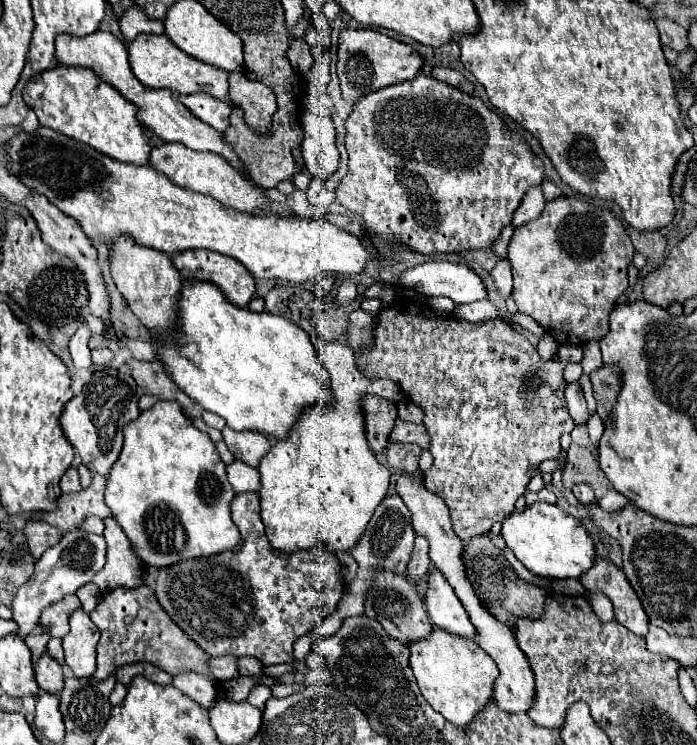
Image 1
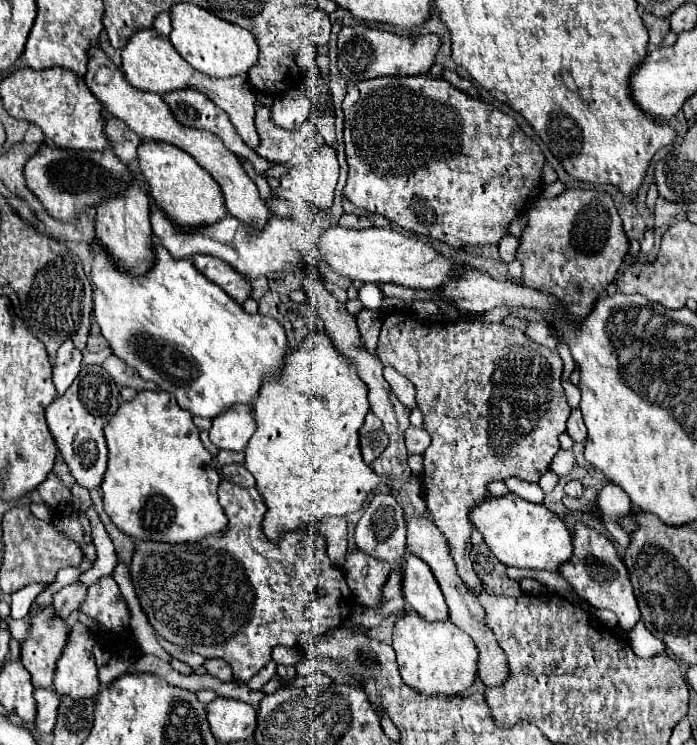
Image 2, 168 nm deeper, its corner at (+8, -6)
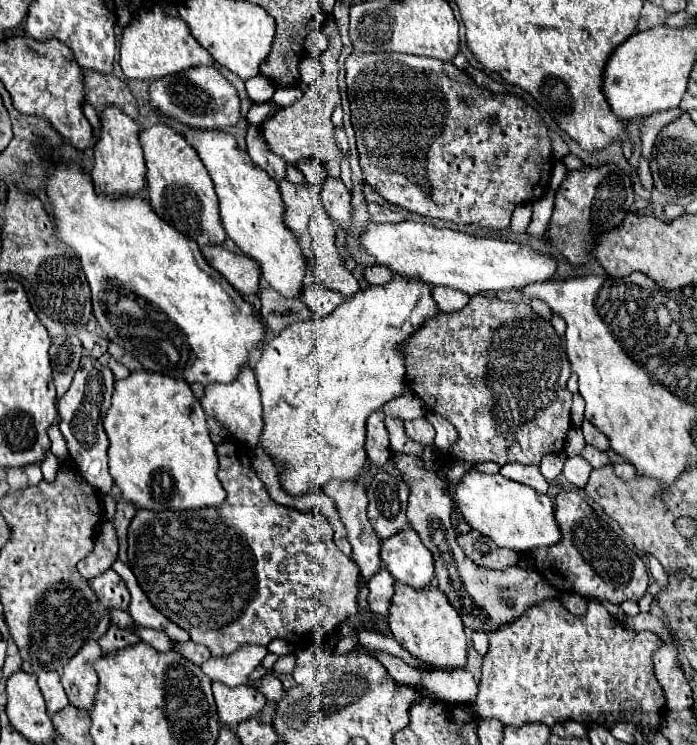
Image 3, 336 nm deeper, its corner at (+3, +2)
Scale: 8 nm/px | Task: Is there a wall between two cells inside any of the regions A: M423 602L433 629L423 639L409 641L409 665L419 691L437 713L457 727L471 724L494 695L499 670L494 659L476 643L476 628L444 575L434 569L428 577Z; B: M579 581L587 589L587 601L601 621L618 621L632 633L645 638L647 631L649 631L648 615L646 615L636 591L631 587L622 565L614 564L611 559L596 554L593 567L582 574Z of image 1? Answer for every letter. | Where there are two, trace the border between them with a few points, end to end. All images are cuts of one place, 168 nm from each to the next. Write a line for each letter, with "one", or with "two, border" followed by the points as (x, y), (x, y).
A: two, border (433, 626), (438, 626), (451, 634), (474, 639)
B: two, border (587, 593), (591, 591), (604, 594), (612, 603), (615, 619)

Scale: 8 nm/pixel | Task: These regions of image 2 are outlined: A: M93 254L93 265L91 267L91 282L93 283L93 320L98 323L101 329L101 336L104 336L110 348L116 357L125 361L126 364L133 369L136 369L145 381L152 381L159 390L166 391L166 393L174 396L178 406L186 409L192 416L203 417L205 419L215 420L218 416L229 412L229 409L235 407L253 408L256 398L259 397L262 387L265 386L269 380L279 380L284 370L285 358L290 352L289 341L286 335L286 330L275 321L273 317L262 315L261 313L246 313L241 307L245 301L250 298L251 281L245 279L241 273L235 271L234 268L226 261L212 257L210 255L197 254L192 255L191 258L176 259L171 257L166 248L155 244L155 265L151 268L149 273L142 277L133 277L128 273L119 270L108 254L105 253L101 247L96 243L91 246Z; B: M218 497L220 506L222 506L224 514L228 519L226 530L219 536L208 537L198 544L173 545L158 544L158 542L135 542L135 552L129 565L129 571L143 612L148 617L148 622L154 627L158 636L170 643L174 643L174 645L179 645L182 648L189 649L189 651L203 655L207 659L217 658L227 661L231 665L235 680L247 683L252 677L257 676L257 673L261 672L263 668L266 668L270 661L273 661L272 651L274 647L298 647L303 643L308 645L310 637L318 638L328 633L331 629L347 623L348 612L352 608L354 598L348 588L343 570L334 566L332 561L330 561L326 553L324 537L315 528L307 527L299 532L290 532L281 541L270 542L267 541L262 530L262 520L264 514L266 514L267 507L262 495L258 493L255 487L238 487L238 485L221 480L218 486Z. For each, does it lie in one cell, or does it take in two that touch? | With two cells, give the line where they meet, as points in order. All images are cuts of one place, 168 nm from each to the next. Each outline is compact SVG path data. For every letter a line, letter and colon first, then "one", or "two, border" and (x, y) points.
A: two, border (191, 258), (191, 263), (200, 272), (217, 284), (240, 306)
B: one

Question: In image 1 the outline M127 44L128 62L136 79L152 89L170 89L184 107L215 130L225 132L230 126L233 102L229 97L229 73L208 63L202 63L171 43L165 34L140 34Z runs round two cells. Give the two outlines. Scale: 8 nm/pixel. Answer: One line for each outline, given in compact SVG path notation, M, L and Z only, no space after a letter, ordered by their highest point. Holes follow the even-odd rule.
M140 32L134 40L126 44L132 73L142 85L152 89L170 89L177 96L209 93L212 97L217 97L224 103L233 106L229 97L229 73L190 57L174 43L171 43L171 39L167 35Z
M209 93L183 94L178 99L184 107L200 119L200 121L211 125L215 130L225 132L230 126L230 114L233 106L230 106Z

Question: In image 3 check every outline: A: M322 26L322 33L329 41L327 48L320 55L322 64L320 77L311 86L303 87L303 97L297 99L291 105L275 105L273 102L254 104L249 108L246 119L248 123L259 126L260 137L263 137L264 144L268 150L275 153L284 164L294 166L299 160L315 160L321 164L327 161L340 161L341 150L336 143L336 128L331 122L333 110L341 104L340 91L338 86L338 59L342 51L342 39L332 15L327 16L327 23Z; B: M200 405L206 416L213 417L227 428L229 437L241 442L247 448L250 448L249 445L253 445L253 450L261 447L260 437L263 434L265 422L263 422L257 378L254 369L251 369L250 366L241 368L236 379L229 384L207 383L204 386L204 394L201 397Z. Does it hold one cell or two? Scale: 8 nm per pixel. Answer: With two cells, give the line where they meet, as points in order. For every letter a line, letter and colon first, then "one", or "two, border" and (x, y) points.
A: two, border (279, 106), (268, 116), (257, 125)
B: one

